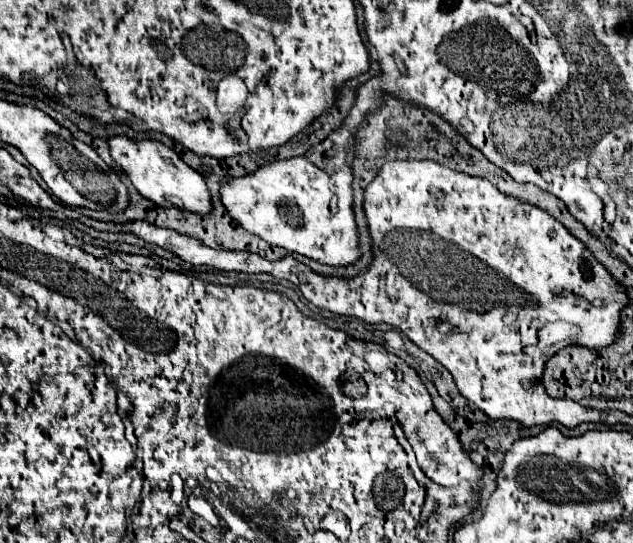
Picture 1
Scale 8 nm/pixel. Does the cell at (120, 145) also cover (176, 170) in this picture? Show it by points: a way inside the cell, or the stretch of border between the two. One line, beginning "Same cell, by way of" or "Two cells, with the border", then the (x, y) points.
Same cell, by way of (131, 150), (147, 166)

